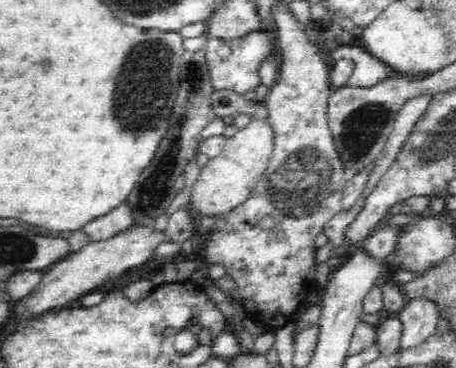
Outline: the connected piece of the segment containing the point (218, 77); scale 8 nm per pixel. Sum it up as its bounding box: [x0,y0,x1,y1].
[203,29,274,94]

